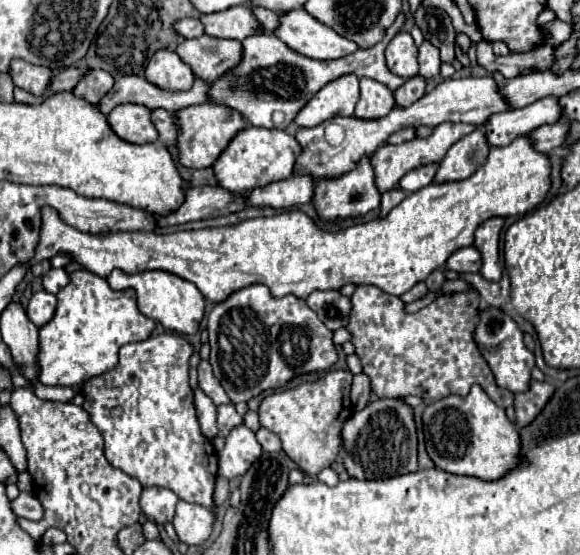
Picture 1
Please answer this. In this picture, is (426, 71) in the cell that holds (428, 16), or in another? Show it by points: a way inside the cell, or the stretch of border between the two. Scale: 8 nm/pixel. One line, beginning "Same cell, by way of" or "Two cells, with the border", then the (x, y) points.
Two cells, with the border (424, 40), (430, 41), (433, 45), (435, 45), (435, 47), (439, 48), (440, 58), (442, 62)

